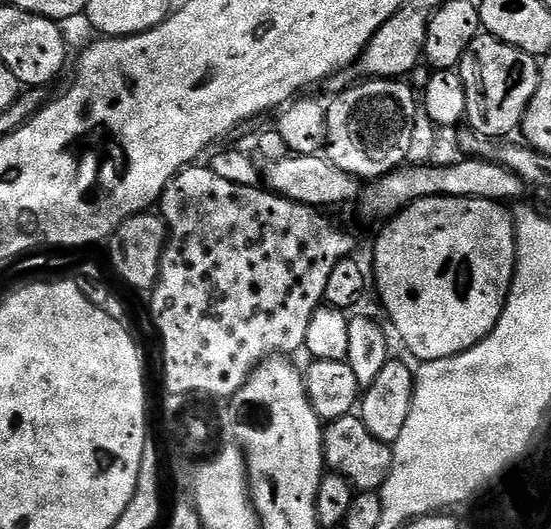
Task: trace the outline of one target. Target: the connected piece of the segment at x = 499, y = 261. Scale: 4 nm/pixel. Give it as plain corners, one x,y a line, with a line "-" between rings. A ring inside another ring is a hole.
424,197
413,201
402,209
396,217
390,217
380,226
381,234
373,245
373,269
371,265
371,277
377,280
377,293
381,296
381,305
389,316
388,324
393,324
392,332
401,336
403,344
409,348
413,357
418,357
418,362
438,361
459,355
471,347
475,347
487,334
499,323
499,315
505,306
505,298
509,296
509,288
513,285
513,272
517,270
517,231
515,217
509,213
504,204
499,201
487,199
467,199
466,197

